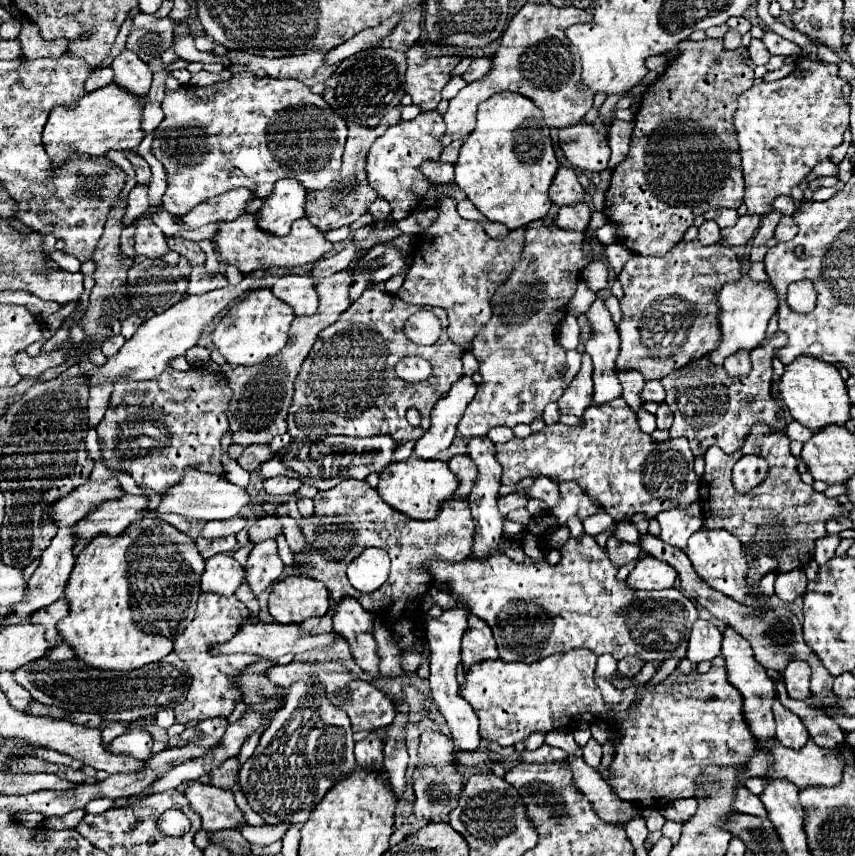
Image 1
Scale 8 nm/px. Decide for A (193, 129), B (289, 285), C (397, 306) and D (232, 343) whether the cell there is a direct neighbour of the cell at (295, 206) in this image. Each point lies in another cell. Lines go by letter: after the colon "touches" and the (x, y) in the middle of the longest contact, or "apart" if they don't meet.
A: touches (290, 178)
B: apart
C: apart
D: apart

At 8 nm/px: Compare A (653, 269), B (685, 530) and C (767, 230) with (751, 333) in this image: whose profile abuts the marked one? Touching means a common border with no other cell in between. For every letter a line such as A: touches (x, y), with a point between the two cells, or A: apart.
A: touches (719, 312)
B: apart
C: apart

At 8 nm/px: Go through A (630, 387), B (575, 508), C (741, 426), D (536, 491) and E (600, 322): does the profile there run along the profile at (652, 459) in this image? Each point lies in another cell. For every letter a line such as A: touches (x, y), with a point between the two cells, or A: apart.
A: touches (627, 404)
B: touches (579, 485)
C: touches (688, 443)
D: touches (549, 477)
E: touches (606, 403)

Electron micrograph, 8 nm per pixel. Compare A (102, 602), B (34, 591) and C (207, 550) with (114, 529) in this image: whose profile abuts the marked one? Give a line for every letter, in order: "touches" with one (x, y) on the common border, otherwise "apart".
A: touches (108, 535)
B: touches (73, 541)
C: apart

